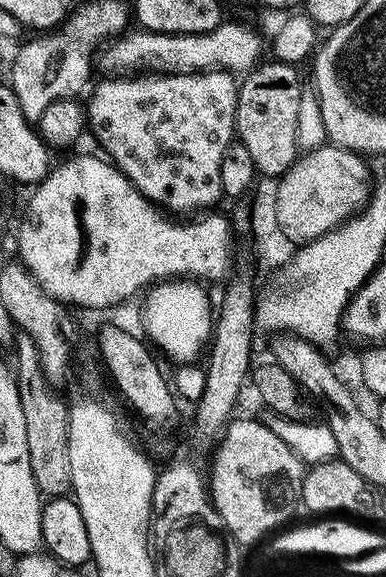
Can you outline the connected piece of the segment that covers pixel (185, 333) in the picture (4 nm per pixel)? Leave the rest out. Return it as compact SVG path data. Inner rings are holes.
M173 278L160 283L147 293L148 301L144 304L144 328L148 331L147 339L157 344L166 355L180 366L188 366L200 356L200 351L209 347L213 339L214 304L208 301L208 292L203 283L193 282L187 278Z

